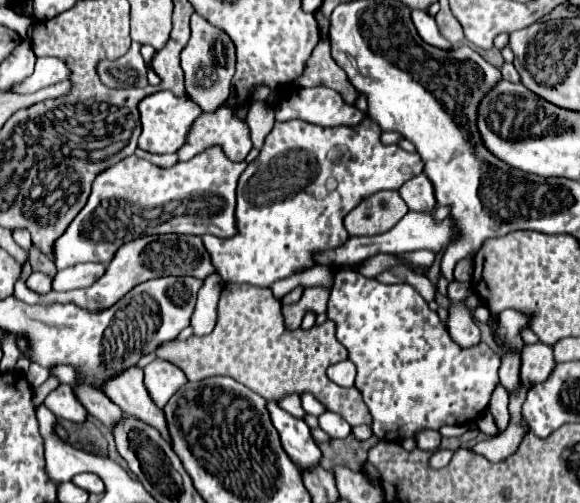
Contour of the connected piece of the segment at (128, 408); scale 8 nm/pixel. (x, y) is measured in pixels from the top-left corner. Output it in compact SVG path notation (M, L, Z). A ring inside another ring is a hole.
M138 366L126 368L120 374L104 380L98 388L128 416L138 416L138 420L146 420L146 424L154 424L162 436L168 438L166 432L166 418L162 410L154 406L146 386L142 382L142 370Z

